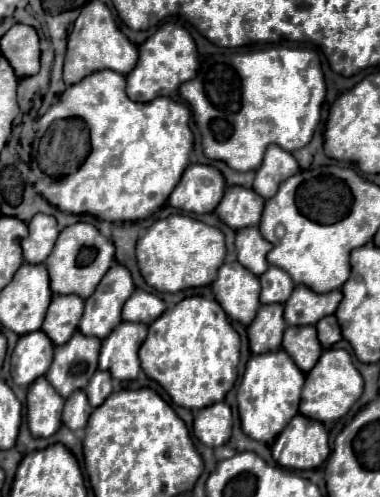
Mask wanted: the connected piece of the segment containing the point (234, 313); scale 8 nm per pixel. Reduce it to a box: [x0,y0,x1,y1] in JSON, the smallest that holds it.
[211,263,259,325]

